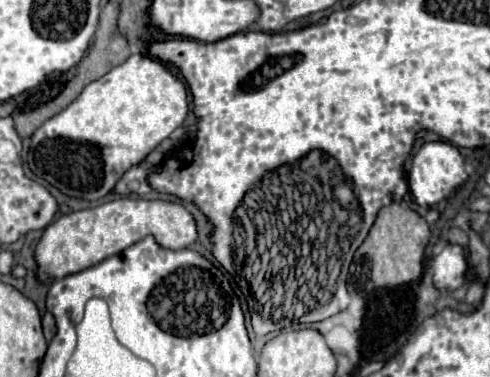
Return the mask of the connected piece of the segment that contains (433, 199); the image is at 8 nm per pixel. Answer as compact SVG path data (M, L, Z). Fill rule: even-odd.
M427 142L413 156L413 166L411 166L411 174L409 174L409 188L411 188L411 194L415 196L419 206L433 206L433 204L441 202L465 180L467 180L467 174L463 170L463 156L449 142Z

